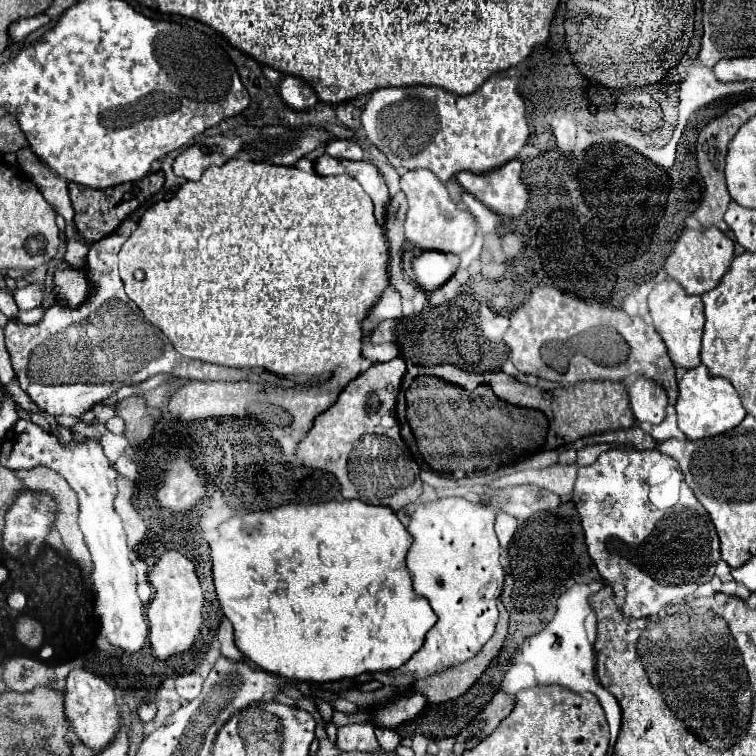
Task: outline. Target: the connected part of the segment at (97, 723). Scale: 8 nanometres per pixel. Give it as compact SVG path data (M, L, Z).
M83 668L71 670L65 684L65 716L71 722L79 740L95 752L107 748L121 728L121 706L115 700L111 684Z

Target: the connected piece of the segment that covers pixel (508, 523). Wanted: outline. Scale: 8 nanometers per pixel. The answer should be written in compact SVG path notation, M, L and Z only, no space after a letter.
M499 514L497 516L497 522L495 522L495 532L497 532L497 538L499 538L499 544L501 546L507 546L511 536L515 534L515 528L517 528L517 520L509 514Z

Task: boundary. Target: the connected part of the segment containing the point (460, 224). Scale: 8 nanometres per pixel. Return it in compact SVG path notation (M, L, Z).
M409 170L401 176L401 190L407 196L407 220L405 220L405 238L413 248L419 250L439 250L439 252L453 252L459 254L465 248L471 246L473 238L475 238L475 230L477 230L477 222L469 212L459 210L451 198L447 188L443 186L443 182L439 182L439 178L429 172L429 170Z

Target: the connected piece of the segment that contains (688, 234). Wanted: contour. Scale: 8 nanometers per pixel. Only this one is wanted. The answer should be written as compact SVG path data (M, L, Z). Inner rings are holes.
M685 228L683 234L679 236L671 256L665 262L665 272L675 282L679 282L689 294L701 296L719 284L719 280L731 266L733 250L735 250L733 240L727 238L719 228L703 228L703 230Z

